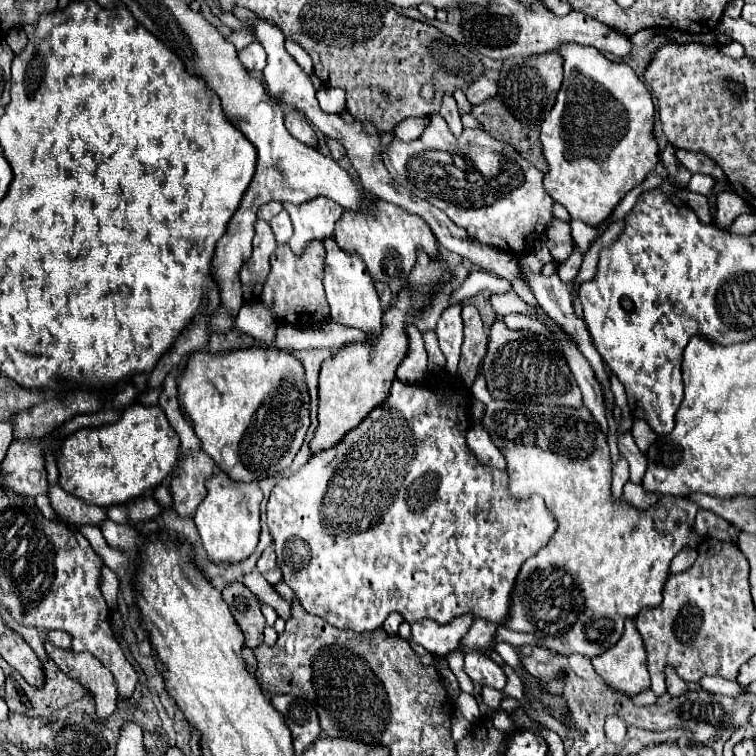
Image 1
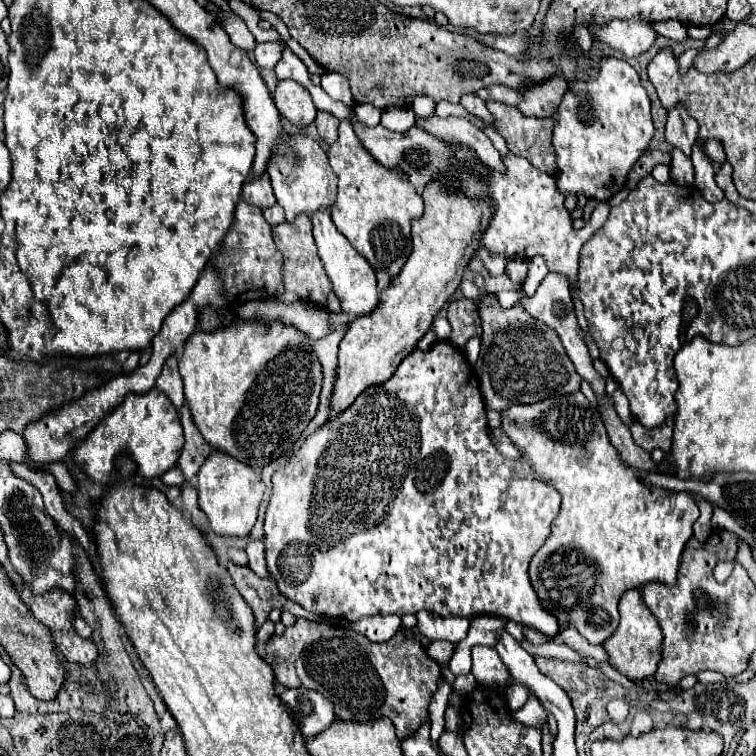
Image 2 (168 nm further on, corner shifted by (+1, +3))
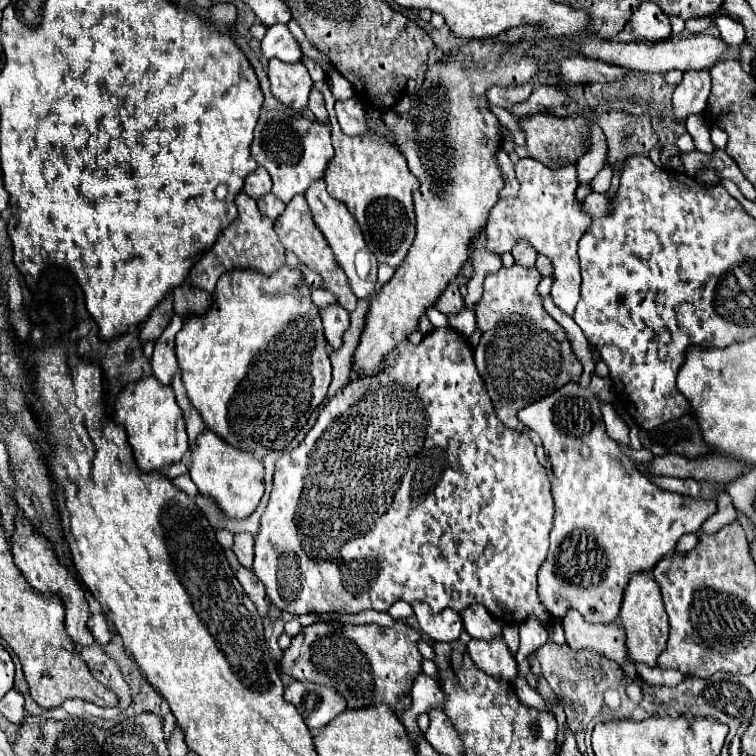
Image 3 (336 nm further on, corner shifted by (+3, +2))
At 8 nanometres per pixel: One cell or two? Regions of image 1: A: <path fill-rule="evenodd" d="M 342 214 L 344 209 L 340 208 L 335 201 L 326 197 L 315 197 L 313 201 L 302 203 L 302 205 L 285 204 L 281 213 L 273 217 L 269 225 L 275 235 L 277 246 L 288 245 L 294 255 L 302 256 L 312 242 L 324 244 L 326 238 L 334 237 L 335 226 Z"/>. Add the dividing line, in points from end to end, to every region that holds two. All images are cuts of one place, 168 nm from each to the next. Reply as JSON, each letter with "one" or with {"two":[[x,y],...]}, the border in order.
{"A":{"two":[[283,210],[287,212],[293,228],[288,244]]}}

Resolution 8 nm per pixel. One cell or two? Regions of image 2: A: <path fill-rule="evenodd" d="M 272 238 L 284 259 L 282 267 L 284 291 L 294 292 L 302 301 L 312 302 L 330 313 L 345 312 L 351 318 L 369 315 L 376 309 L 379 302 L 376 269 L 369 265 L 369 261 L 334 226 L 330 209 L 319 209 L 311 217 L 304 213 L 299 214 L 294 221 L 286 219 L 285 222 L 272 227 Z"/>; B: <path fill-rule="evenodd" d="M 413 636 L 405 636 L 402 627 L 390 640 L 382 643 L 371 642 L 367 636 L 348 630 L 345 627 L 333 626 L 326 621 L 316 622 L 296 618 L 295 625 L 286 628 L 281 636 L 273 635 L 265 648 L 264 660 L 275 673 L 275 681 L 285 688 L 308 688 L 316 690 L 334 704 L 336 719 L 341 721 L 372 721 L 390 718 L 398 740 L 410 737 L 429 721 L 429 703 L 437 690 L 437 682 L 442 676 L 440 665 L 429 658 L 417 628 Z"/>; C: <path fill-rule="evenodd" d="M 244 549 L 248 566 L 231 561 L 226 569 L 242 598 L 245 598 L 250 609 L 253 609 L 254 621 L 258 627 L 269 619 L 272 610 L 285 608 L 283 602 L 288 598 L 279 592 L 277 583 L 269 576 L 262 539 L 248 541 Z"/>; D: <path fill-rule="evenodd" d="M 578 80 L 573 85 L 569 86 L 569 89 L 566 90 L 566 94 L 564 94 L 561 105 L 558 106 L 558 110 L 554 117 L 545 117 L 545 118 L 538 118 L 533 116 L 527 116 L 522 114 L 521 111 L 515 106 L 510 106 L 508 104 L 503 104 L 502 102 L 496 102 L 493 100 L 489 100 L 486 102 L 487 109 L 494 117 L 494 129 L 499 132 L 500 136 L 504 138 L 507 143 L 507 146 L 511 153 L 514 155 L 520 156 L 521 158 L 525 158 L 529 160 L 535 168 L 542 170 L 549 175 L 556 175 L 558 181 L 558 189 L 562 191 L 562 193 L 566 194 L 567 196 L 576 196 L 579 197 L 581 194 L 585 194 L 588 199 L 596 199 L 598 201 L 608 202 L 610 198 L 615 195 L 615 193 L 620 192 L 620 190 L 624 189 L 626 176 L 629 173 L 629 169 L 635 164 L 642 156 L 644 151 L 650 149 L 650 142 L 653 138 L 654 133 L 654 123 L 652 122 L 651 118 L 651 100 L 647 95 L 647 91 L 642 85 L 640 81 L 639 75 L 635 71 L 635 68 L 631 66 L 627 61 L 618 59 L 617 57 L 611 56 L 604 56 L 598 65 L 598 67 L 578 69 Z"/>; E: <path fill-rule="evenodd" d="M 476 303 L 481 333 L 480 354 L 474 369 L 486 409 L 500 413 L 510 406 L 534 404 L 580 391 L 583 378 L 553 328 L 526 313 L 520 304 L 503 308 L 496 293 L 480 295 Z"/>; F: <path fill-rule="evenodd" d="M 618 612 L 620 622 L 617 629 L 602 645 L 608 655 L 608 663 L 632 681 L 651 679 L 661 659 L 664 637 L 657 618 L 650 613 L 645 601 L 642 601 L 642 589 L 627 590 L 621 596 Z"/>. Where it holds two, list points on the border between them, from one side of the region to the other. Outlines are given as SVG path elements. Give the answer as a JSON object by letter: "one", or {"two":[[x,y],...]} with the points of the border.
{"A":{"two":[[310,217],[311,233],[319,259],[342,310]]},"B":"one","C":{"two":[[248,566],[258,576],[269,578]]},"D":{"two":[[554,117],[552,145],[556,156],[556,174]]},"E":"one","F":"one"}

